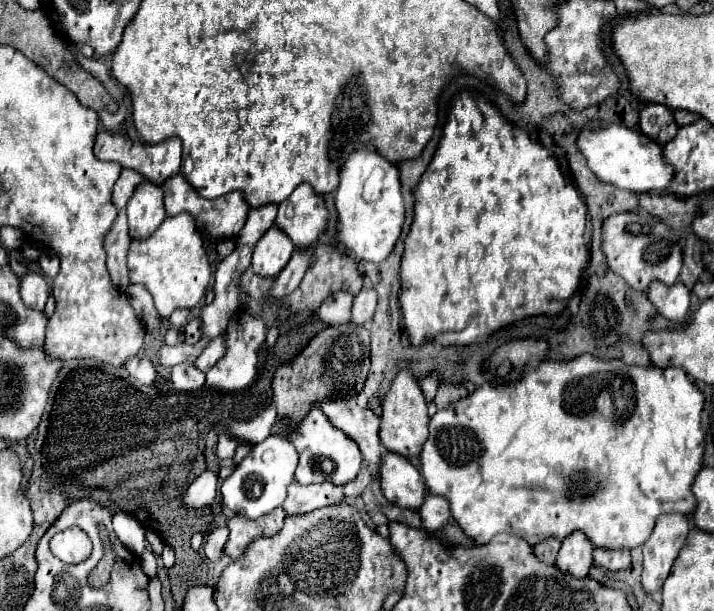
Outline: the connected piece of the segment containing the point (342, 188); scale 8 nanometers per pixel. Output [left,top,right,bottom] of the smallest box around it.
[335,147,405,263]

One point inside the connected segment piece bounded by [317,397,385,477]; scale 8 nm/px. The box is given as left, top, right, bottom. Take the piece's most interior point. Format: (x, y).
(361, 424)

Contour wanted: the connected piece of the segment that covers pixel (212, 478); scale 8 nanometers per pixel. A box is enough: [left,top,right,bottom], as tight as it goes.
[185,471,217,509]

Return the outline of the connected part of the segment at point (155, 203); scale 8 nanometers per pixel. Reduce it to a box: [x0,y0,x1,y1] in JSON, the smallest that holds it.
[127,181,165,239]

